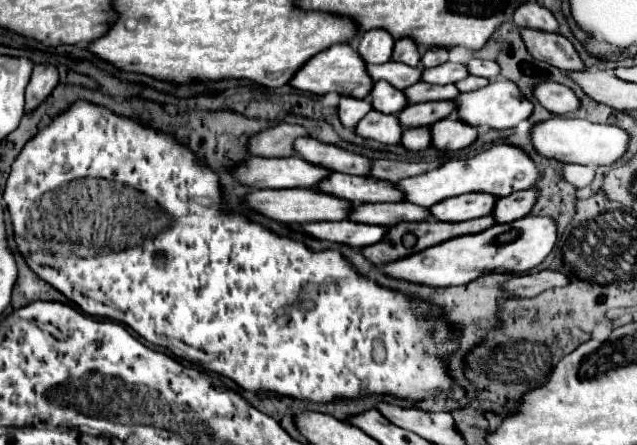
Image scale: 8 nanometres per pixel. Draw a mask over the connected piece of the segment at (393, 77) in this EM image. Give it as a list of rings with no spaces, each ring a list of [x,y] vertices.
[[[389,61],[383,65],[367,65],[367,69],[373,81],[389,81],[389,85],[401,91],[421,79],[421,71],[417,67],[409,67],[395,61]]]

